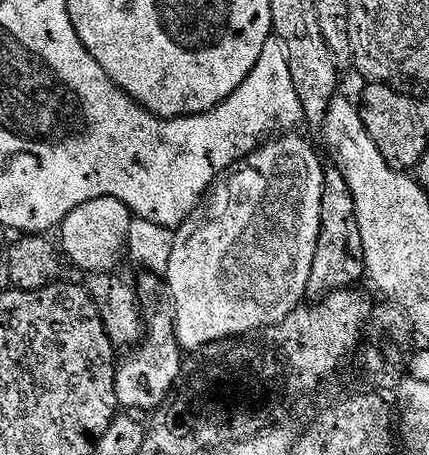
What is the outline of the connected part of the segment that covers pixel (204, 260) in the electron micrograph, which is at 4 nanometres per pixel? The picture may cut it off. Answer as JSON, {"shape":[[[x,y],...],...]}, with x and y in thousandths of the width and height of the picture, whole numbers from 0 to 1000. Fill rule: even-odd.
{"shape":[[[678,292],[667,299],[669,314],[650,316],[643,310],[625,312],[620,319],[606,319],[594,325],[585,338],[545,358],[531,376],[501,391],[501,404],[492,409],[471,446],[455,457],[455,466],[427,488],[427,492],[406,510],[408,527],[403,530],[403,560],[394,567],[394,587],[385,607],[385,631],[394,642],[394,657],[408,664],[403,673],[403,690],[408,697],[408,738],[417,745],[420,765],[434,767],[438,774],[452,776],[466,763],[483,763],[492,754],[515,749],[520,743],[543,743],[548,736],[580,736],[587,727],[608,727],[618,719],[643,719],[655,705],[664,705],[664,697],[674,697],[674,688],[683,688],[718,655],[716,629],[720,626],[720,600],[730,600],[730,556],[739,556],[739,521],[748,512],[748,424],[753,422],[753,378],[758,358],[744,352],[744,341],[713,314],[706,305],[695,305],[695,295]]]}

